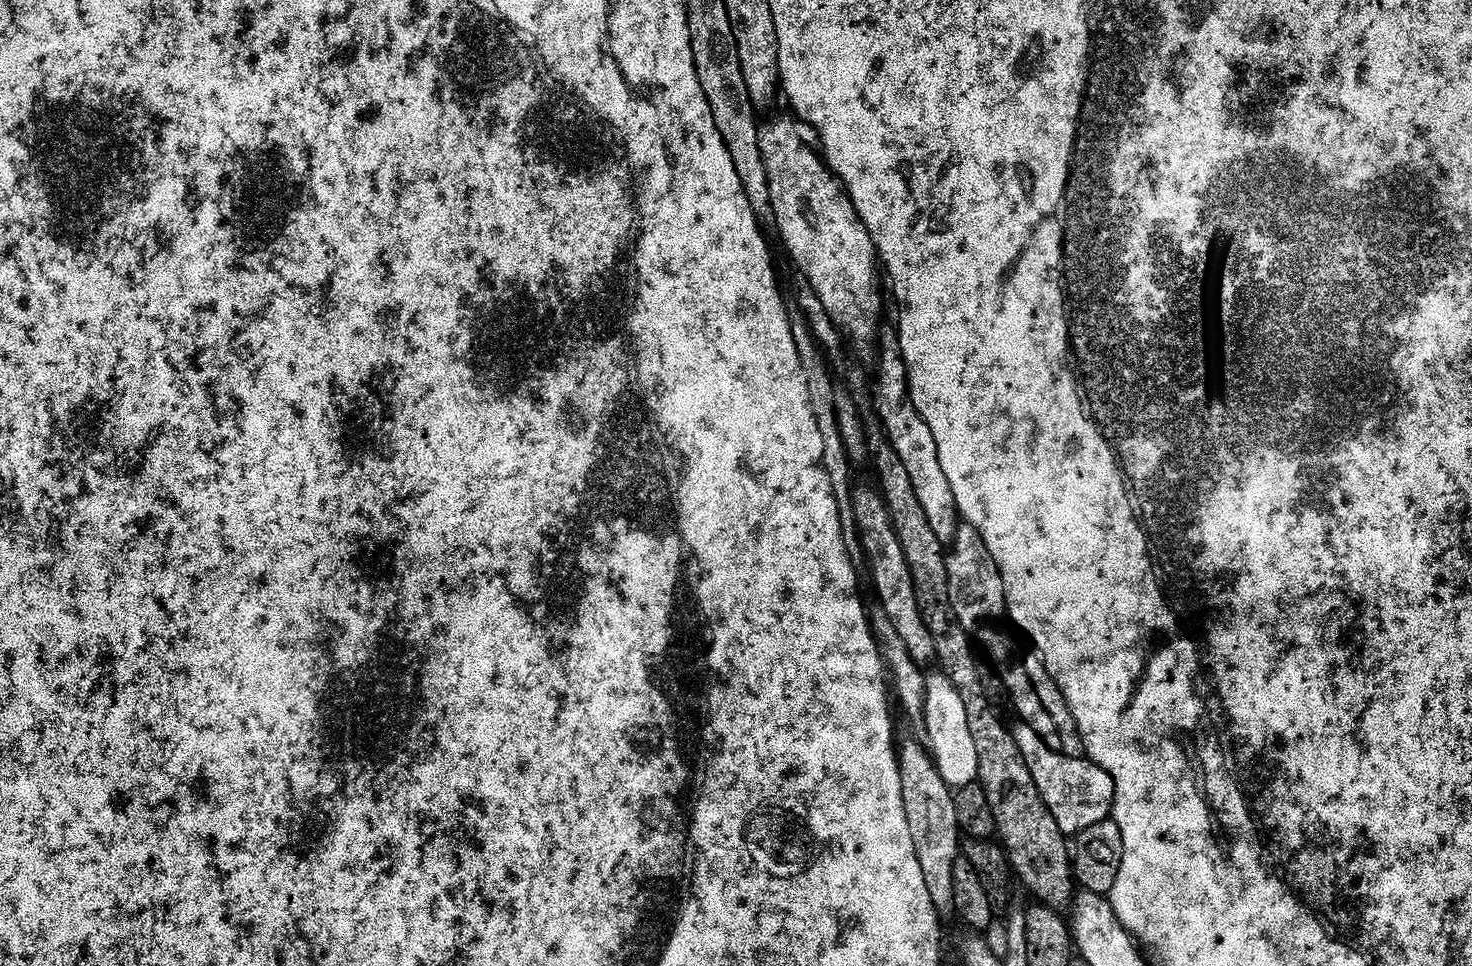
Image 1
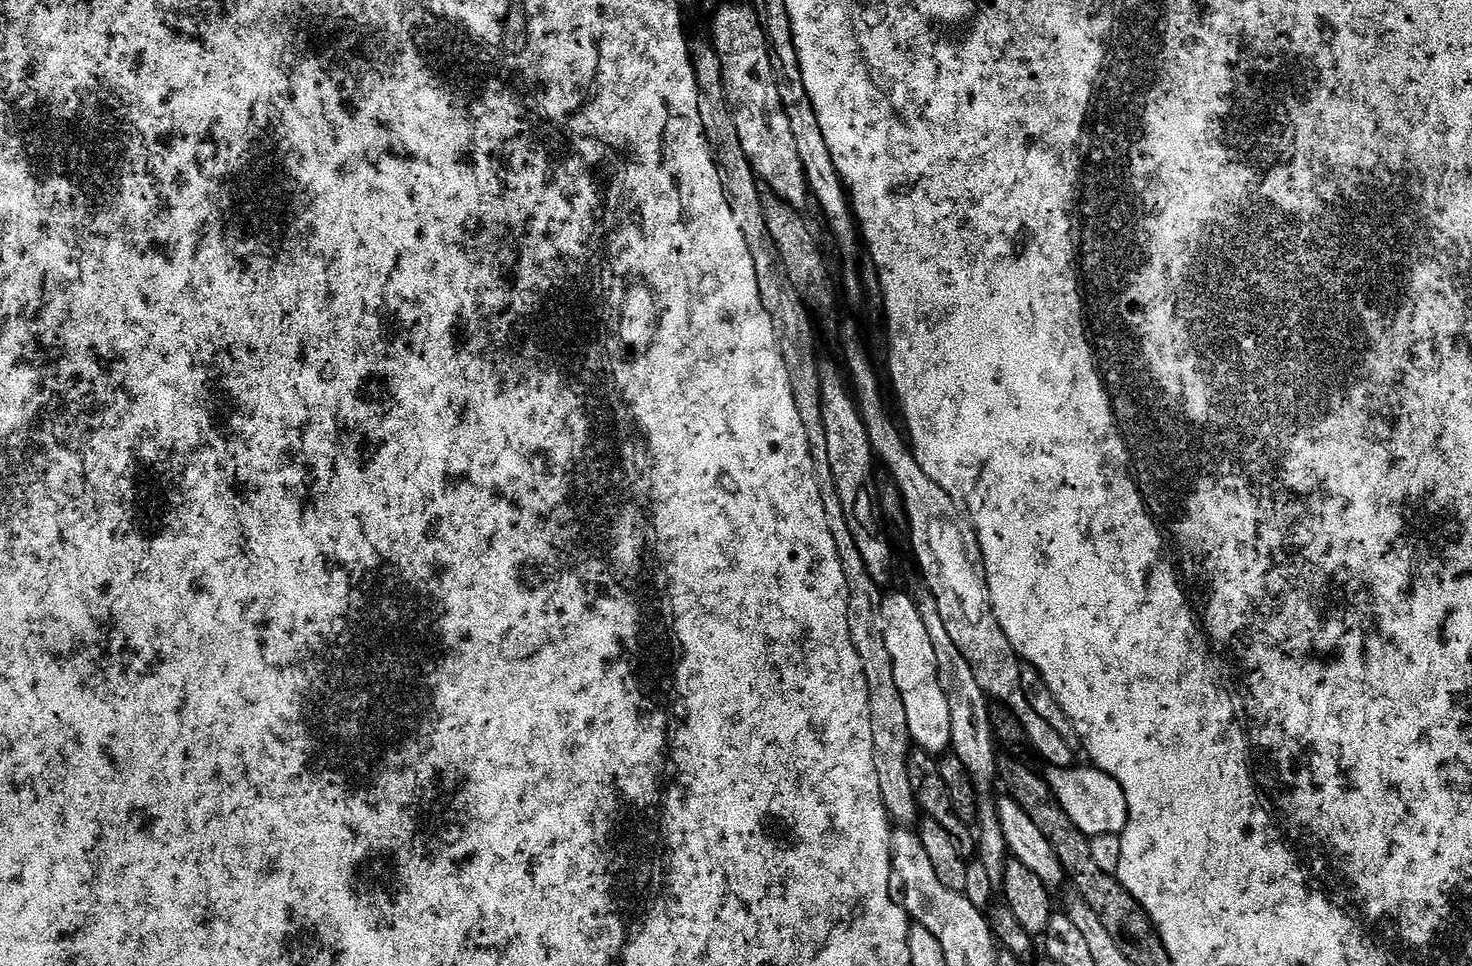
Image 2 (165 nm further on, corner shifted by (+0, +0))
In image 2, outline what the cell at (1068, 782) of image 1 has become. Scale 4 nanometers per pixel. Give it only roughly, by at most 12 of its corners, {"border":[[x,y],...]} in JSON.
{"border":[[1095,766],[1045,783],[1084,836],[1123,835],[1125,792]]}

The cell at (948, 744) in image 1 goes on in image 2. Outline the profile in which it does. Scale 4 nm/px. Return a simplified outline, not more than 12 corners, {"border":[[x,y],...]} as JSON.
{"border":[[904,592],[879,601],[880,624],[923,752],[952,747],[928,620]]}

